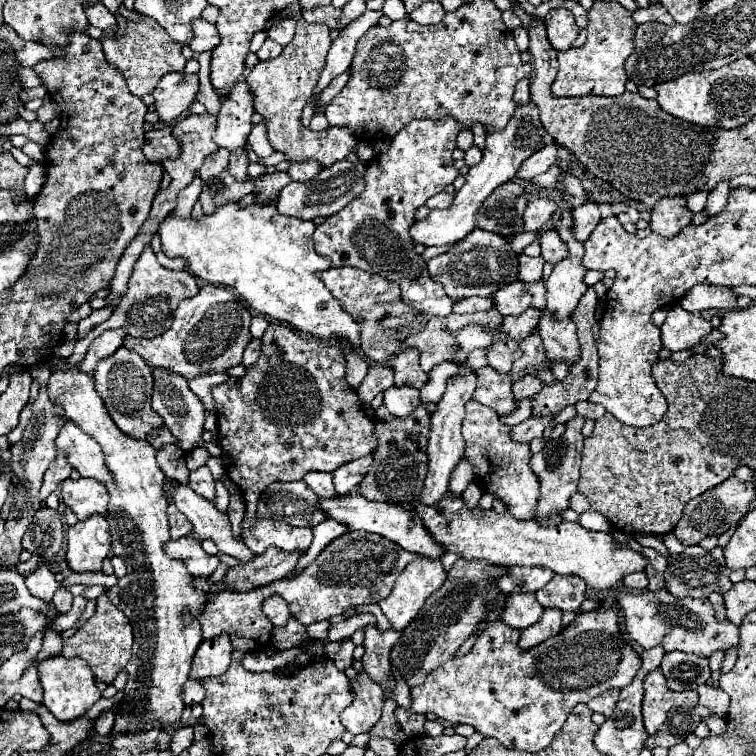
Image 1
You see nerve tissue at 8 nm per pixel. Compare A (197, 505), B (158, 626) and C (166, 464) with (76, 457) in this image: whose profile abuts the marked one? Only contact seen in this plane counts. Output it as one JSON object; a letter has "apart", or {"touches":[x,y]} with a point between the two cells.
{"A":"apart","B":{"touches":[100,448]},"C":"apart"}

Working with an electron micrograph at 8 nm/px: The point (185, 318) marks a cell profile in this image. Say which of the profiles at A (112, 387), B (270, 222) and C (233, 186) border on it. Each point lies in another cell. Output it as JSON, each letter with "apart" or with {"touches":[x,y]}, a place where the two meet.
{"A":{"touches":[138,354]},"B":{"touches":[231,289]},"C":"apart"}

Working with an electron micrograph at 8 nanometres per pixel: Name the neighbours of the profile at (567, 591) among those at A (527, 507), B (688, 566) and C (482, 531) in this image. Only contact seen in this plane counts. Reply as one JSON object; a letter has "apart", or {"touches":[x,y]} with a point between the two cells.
{"A":"apart","B":"apart","C":{"touches":[577,575]}}

